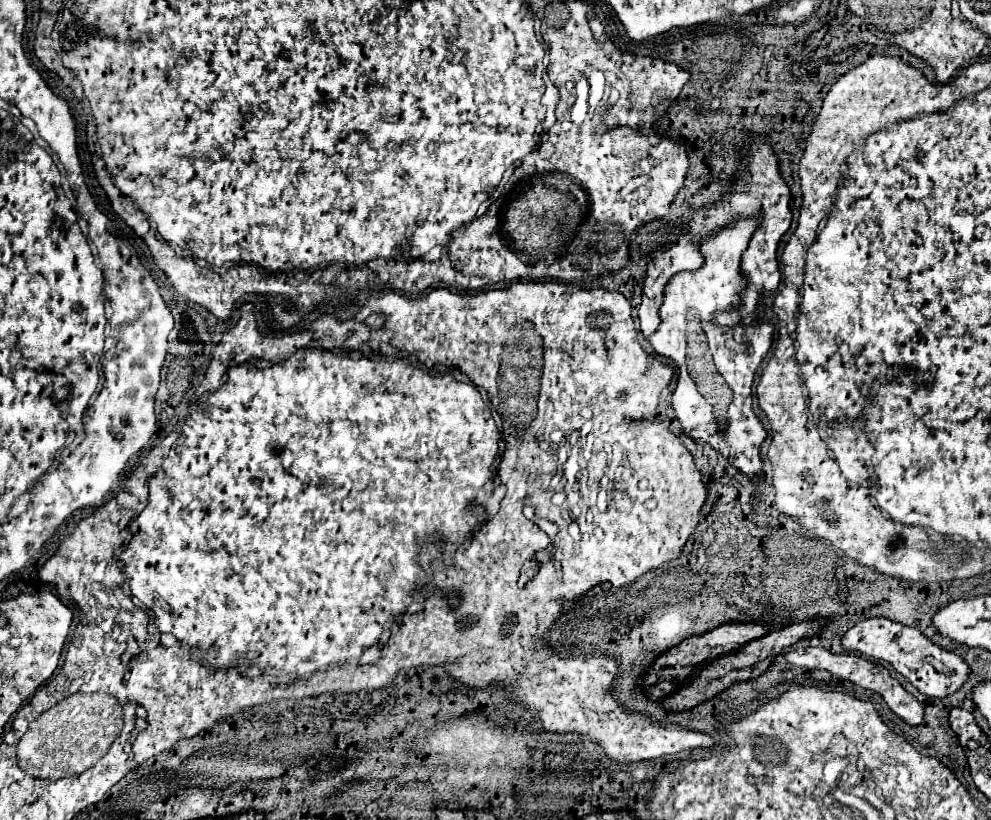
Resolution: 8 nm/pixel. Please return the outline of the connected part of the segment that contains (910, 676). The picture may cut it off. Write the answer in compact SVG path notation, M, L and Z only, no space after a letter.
M869 618L869 620L857 622L853 628L849 628L843 634L841 646L845 650L861 652L865 656L889 662L899 674L903 674L925 696L935 696L935 698L949 696L957 688L961 688L961 684L969 676L967 664L959 656L933 644L917 628L909 628L889 618Z

